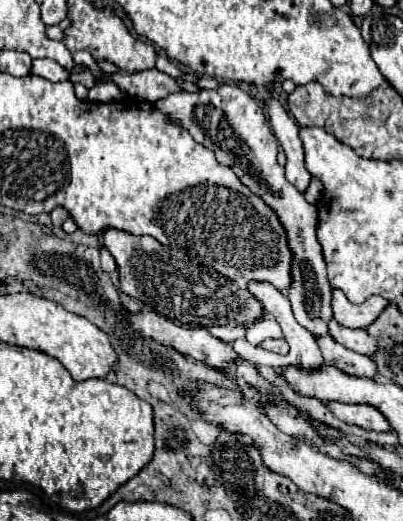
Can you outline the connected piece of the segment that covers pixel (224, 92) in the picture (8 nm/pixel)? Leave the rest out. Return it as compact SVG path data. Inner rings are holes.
M223 84L217 90L201 90L197 94L181 92L181 94L171 94L163 100L157 100L155 106L165 112L171 120L181 122L181 126L203 146L213 148L215 156L221 164L231 166L235 174L241 178L245 186L249 186L255 194L259 194L279 216L281 224L287 230L289 238L289 248L293 252L293 266L291 266L291 276L293 284L289 288L289 302L293 306L293 314L297 322L307 328L315 336L325 336L327 332L327 322L333 318L331 310L331 286L327 280L327 270L325 270L325 260L321 252L321 244L317 242L317 208L311 206L293 184L287 182L283 168L277 164L277 138L269 130L269 124L265 120L263 108L239 86L235 84ZM197 106L215 106L223 110L223 126L227 130L221 130L223 136L217 140L207 134L203 124L195 118L195 108Z

